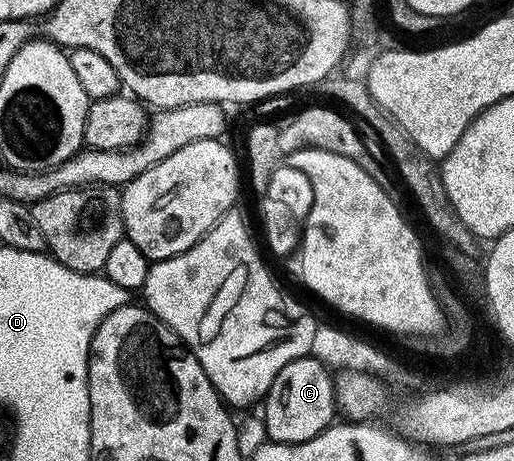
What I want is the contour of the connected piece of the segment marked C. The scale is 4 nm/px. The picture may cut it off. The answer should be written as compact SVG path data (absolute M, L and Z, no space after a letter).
M308 355L289 363L273 383L262 406L267 433L277 445L304 445L321 436L337 421L336 378L332 370Z

